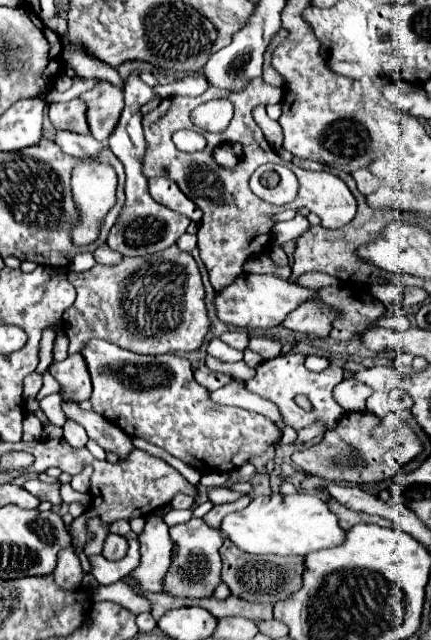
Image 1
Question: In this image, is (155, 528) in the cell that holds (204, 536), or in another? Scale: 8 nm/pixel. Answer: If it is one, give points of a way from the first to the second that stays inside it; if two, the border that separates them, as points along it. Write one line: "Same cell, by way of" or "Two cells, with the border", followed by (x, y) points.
Two cells, with the border (162, 592), (163, 586), (161, 581), (169, 568), (173, 550), (170, 527)

